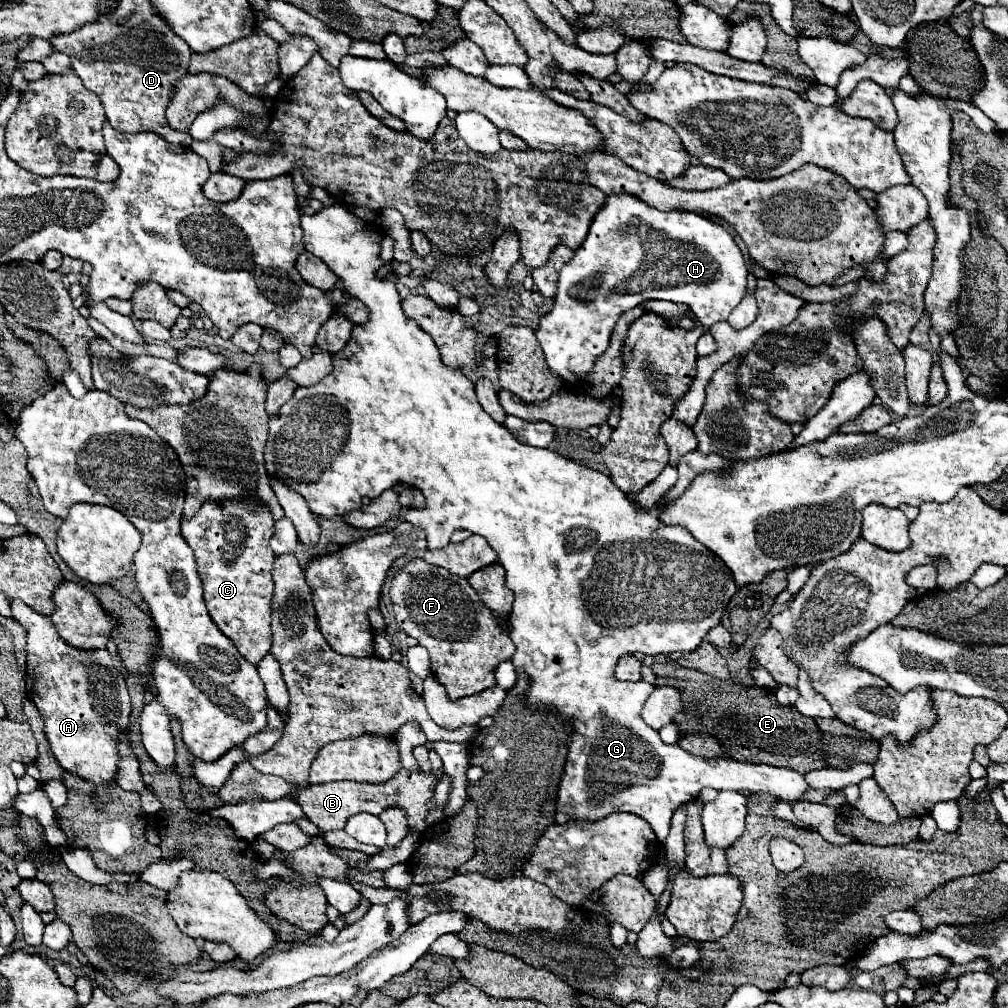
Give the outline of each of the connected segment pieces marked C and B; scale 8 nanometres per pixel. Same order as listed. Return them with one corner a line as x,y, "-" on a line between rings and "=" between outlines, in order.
251,497
211,499
203,503
191,519
181,521
181,533
195,551
209,615
219,631
227,635
237,651
253,665
259,665
271,649
271,569
275,555
271,553
269,539
273,531
275,519
271,517
271,509
=
401,769
395,777
391,777
385,783
351,783
351,781
333,781
333,783
321,783
321,785
309,785
309,789
303,789
303,793
299,793
297,803
301,805
303,813
307,815
309,821
313,821
319,829
323,831
335,831
335,829
343,829
345,821
351,815
357,813
371,813
371,815
379,815
381,811
389,809
389,807
399,807
407,813
407,827
409,831
419,831
423,833
427,829
427,821
425,817
429,815
429,807
427,803
433,799
433,791
435,785
441,781
443,771
417,771
411,773
407,769

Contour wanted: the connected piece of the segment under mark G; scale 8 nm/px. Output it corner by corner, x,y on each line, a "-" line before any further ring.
321,209
315,215
303,215
301,217
301,227
303,227
303,245
311,255
317,255
319,259
323,259
323,263
327,263
329,269
333,269
343,285
343,291
347,291
351,297
359,299
361,303
365,303
367,311
369,311
369,319
365,325
355,325
351,331
351,339
347,341
347,345
337,351
333,355
333,373
329,373
325,379
321,379
319,383
311,385
311,387
297,387
295,395
279,409
279,413
275,417
269,419
269,439
267,439
267,447
265,447
265,467
271,475
275,475
277,479
281,479
287,487
295,489
297,493
301,493
305,497
305,501
309,503
311,511
315,515
323,515
323,517
335,517
335,515
345,515
349,511
355,511
361,507
361,497
373,499
379,496
383,491
395,487
397,483
413,483
417,489
421,489
423,497
425,497
426,505
424,508
410,508
405,515
405,520
425,529
427,533
427,541
429,541
429,549
439,549
449,545
449,539
453,535
453,531
457,529
465,529
473,535
481,535
487,539
487,543
497,551
499,555
499,563
505,567
505,577
507,577
507,587
515,593
515,603
513,603
513,611
511,611
511,631
509,637
515,643
517,651
511,657
515,667
523,667
527,671
527,675
531,677
531,687
527,691
527,703
537,709
537,707
553,707
561,719
571,719
573,723
573,741
569,745
569,753
567,753
567,761
565,761
565,769
563,769
563,777
559,783
559,793
557,793
557,809
555,809
555,821
557,823
567,823
573,819
583,819
583,821
597,821
603,819
615,811
629,811
635,813
639,817
643,817
651,829
655,831
655,835
659,837
659,841
663,843
667,833
669,833
669,823
673,813
687,801
693,801
701,789
711,787
711,789
733,789
733,791
751,791
751,793
773,793
777,795
781,801
787,803
797,803
801,801
803,793
807,791
807,783
803,779
801,773
791,771
791,769
779,769
779,767
771,767
771,765
753,765
753,763
741,763
735,759
725,759
725,757
717,757
717,759
705,759
705,757
697,757
691,755
687,751
683,751
677,743
667,745
661,741
659,733
653,731
643,719
641,719
641,709
645,705
645,699
652,693
654,686
651,684
639,682
622,682
615,681
613,673
615,673
615,663
621,655
631,655
641,651
643,655
659,655
659,653
673,653
673,651
695,651
705,635
709,633
709,629
717,627
721,623
721,617
725,613
727,601
735,595
737,585
733,583
733,575
727,569
727,565
723,565
723,561
719,557
715,557
705,545
701,545
697,539
693,539
683,527
667,527
659,521
659,511
661,511
661,503
657,503
651,509
637,509
637,505
619,491
619,487
603,473
593,471
585,465
579,465
571,459
561,457
559,453
551,451
551,449
539,449
539,447
531,447
525,443
519,443
503,425
499,425
497,421
493,421
483,407
479,405
477,397
475,397
475,387
473,383
459,371
459,369
449,369
447,365
441,363
439,359
439,351
435,341
431,339
429,333
425,333
423,329
419,329
419,325
415,321
411,321
409,317
405,317
405,313
401,311
401,297
397,293
397,287
393,281
387,279
379,279
377,277
377,269
383,265
383,259
379,257
381,253
381,241
385,233
379,225
375,223
367,223
355,215
351,215
347,209

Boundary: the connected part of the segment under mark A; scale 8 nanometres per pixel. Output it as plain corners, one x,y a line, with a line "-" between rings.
15,599
11,603
13,619
17,619
25,631
27,631
27,697
35,703
39,709
43,721
45,721
45,735
49,739
49,745
53,749
55,759
59,765
95,785
115,785
117,775
117,763
119,763
119,751
117,751
117,735
129,729
129,693
123,675
117,671
115,661
107,649
95,649
95,651
81,651
71,647
61,635
57,633
53,621
45,615
35,613
29,605

